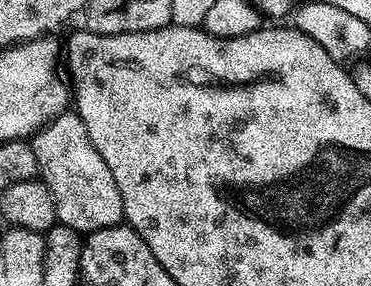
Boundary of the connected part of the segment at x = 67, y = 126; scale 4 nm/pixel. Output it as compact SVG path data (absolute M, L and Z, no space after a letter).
M77 111L61 113L49 121L43 129L33 134L32 144L40 180L48 187L48 191L52 191L52 199L56 199L56 215L61 224L74 228L81 235L123 224L122 200L120 190L116 188L116 179L112 179L112 171L108 171L108 163L104 163L100 151L92 147L92 139L88 139L88 127L84 127L84 119L80 119Z

